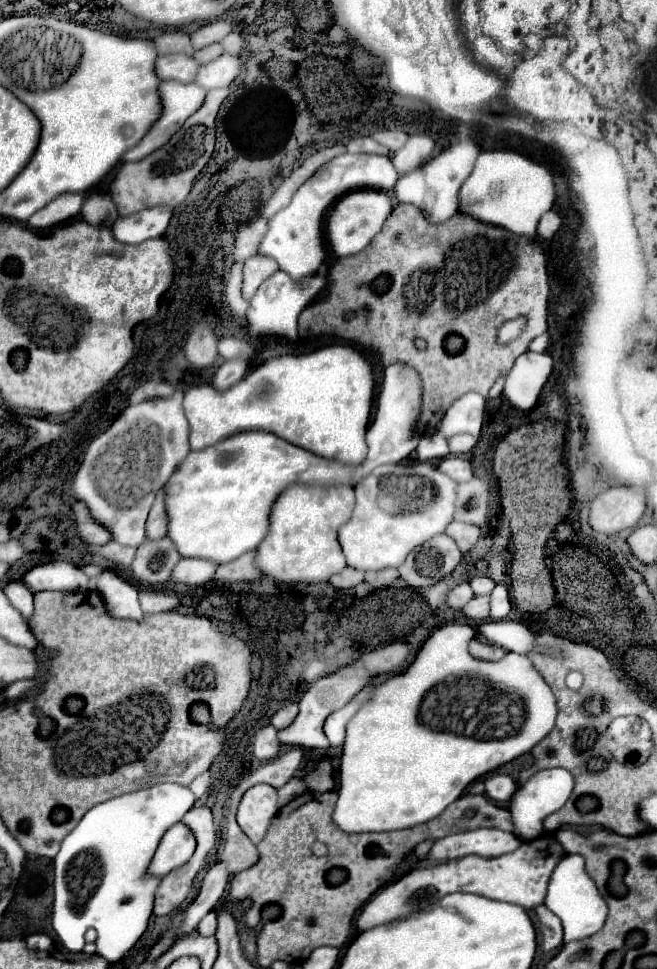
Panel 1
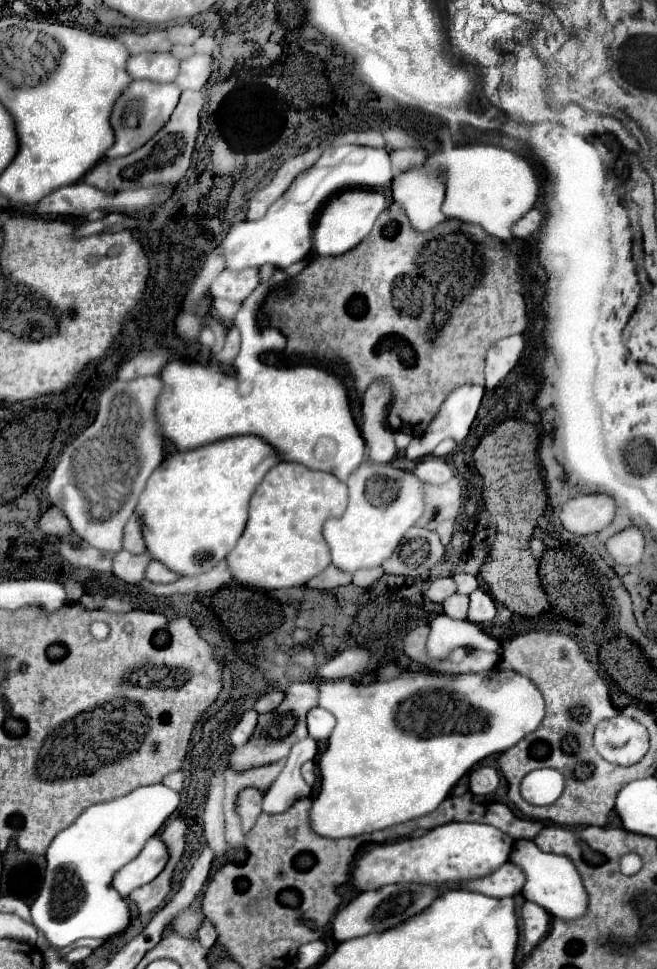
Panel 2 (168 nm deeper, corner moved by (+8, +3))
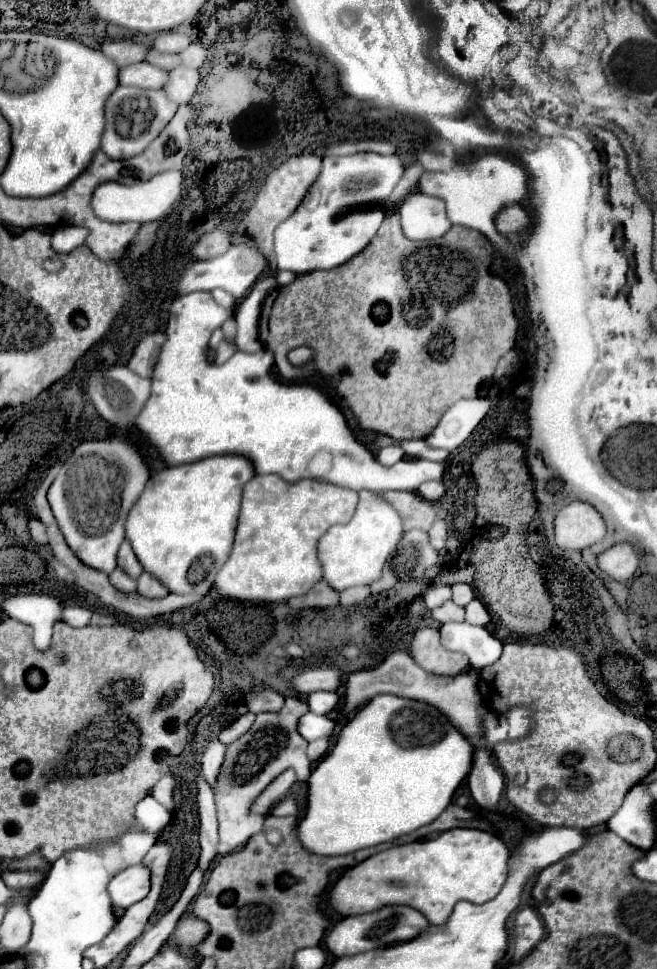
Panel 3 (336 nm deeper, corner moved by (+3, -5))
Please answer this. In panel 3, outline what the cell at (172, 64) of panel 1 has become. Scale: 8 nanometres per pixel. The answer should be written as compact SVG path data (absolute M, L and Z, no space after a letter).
M146 61L122 67L118 71L120 85L132 85L132 87L140 87L140 89L162 89L162 85L166 81L168 81L168 71L158 69Z

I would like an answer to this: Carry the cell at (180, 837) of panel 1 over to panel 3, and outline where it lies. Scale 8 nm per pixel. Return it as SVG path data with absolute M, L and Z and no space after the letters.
M134 865L120 871L108 883L108 895L116 909L126 909L136 901L144 899L150 891L150 875L144 865Z

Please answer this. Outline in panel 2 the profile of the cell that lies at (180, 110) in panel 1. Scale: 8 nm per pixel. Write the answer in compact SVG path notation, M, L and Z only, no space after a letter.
M133 81L129 89L117 99L111 125L115 129L115 145L107 151L107 157L123 157L131 151L143 147L171 117L175 105L179 103L181 89L175 83L155 83L155 81Z

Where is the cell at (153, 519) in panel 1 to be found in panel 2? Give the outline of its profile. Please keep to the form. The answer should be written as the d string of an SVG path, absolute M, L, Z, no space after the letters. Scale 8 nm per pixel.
M131 515L127 527L125 527L125 537L123 537L123 549L127 551L147 551L145 549L145 539L143 539L143 529L141 529L141 521L139 515Z

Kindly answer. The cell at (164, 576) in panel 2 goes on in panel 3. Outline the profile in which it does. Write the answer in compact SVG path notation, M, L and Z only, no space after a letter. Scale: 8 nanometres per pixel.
M142 573L140 579L138 579L136 593L146 597L146 599L160 599L160 597L168 595L168 589L156 577L152 577L150 573Z

